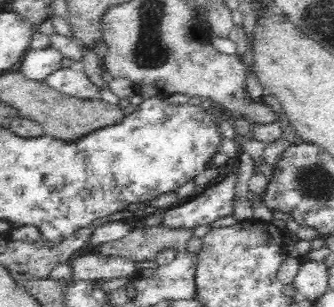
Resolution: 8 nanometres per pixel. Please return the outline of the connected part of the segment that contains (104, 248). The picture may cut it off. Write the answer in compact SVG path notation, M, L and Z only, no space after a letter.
M162 226L136 228L128 236L116 242L90 246L90 252L102 258L128 258L128 260L156 260L164 248L184 248L186 242L194 236L194 230L166 230Z

